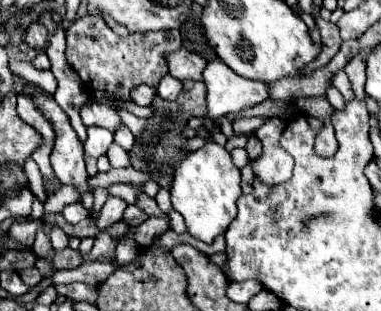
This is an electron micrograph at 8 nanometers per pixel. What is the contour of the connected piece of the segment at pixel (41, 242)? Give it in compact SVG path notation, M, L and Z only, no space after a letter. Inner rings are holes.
M40 222L33 244L33 251L36 253L36 255L44 258L50 249L52 249L50 238L45 235L43 231L43 222Z

